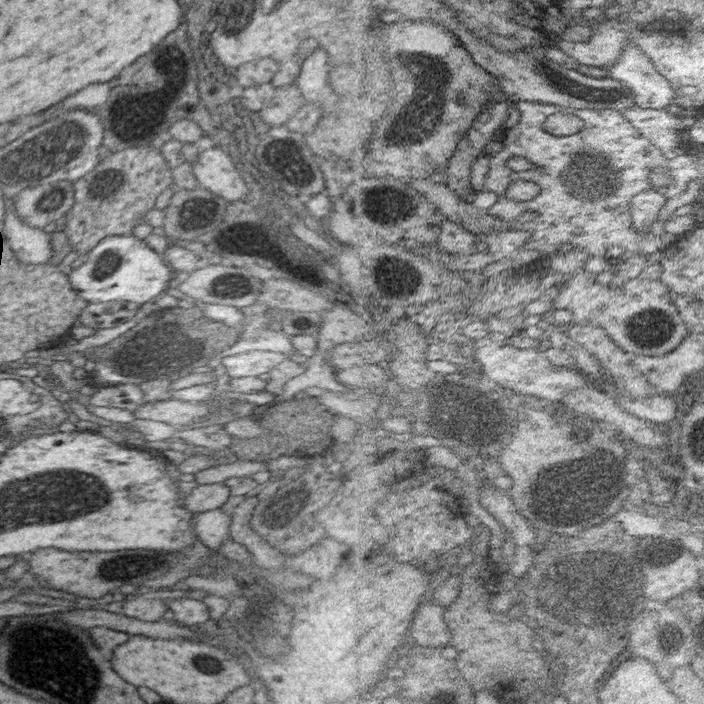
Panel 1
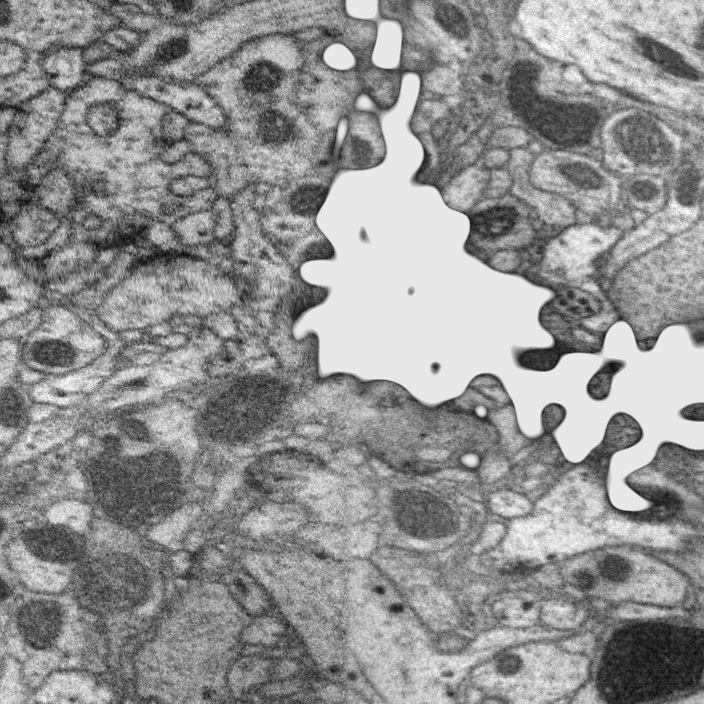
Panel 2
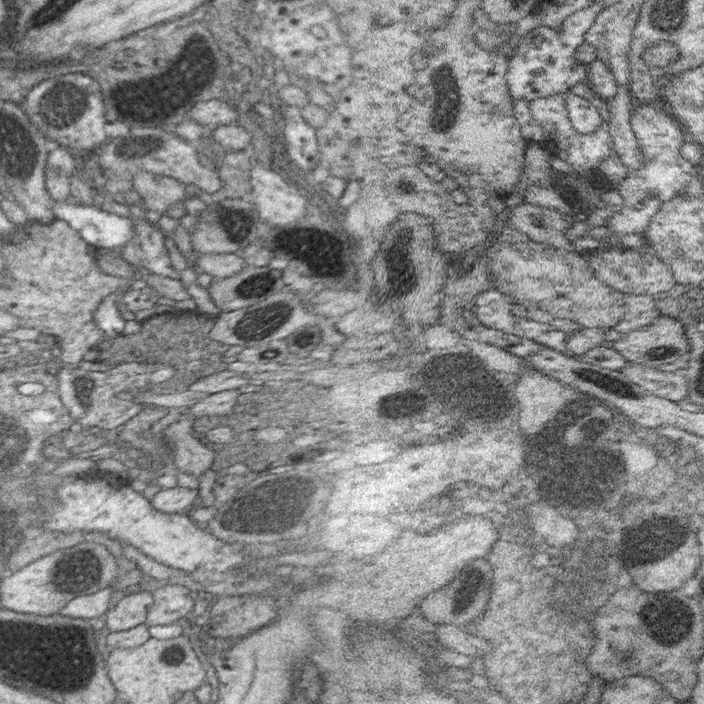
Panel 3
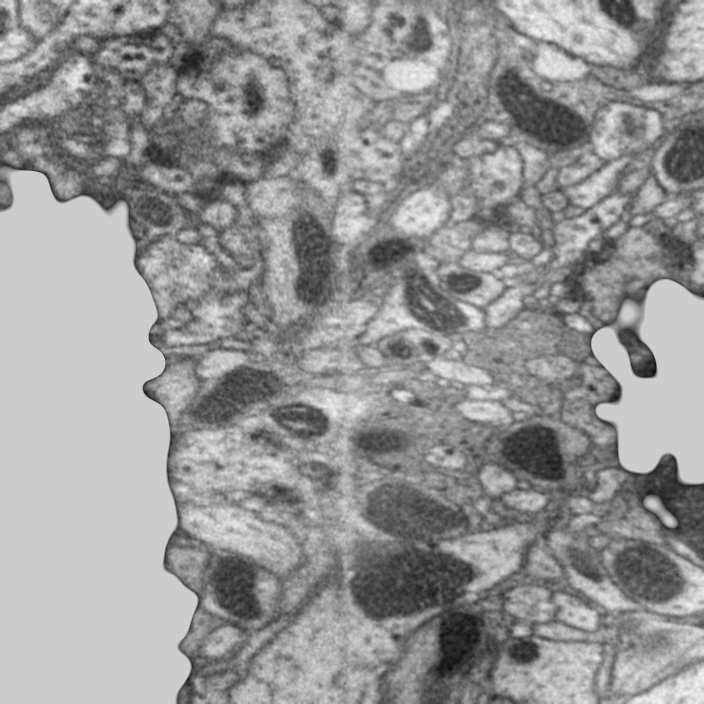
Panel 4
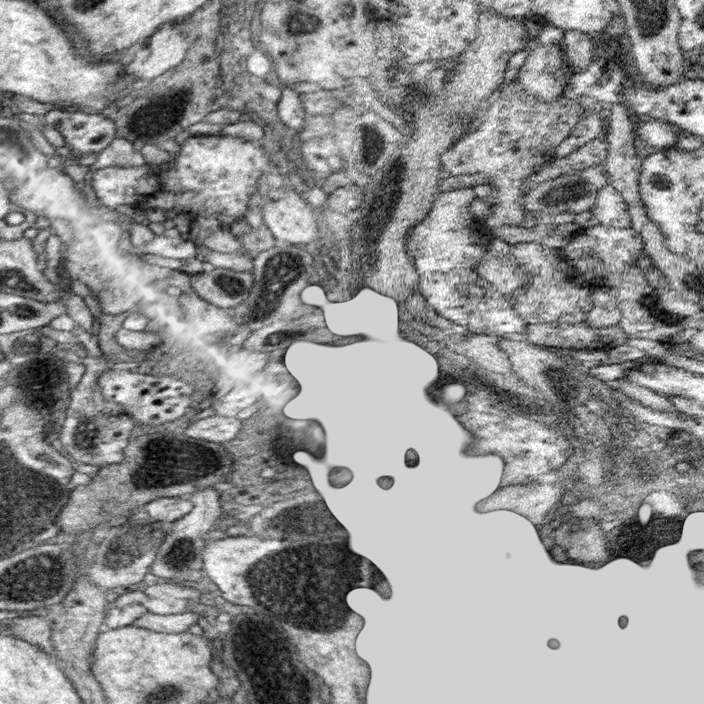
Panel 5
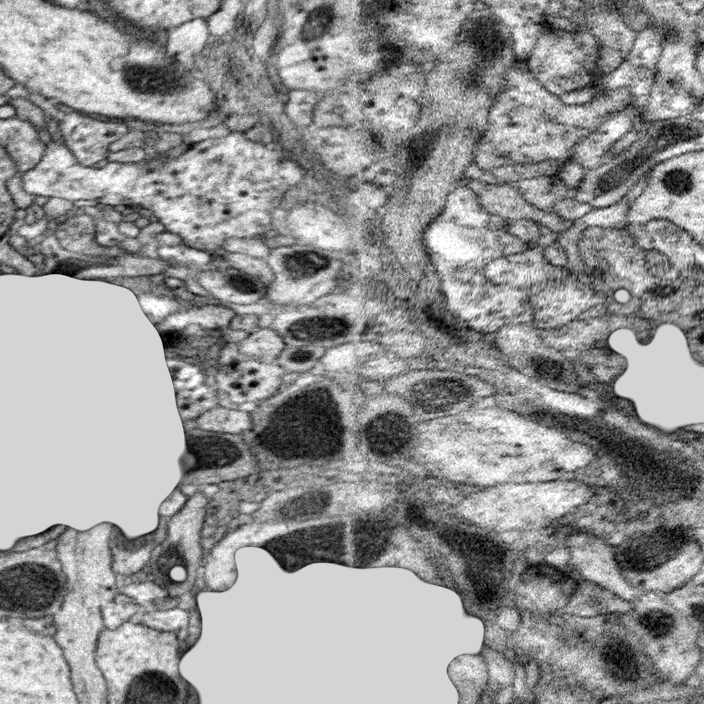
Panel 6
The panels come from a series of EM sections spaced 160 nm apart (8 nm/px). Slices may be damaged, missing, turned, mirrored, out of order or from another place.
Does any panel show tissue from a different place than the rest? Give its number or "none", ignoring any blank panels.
none

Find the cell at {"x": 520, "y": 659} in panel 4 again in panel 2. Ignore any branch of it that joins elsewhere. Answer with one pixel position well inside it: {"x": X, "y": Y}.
{"x": 527, "y": 677}

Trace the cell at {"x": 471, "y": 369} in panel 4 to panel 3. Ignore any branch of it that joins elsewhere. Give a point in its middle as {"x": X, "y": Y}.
{"x": 223, "y": 381}

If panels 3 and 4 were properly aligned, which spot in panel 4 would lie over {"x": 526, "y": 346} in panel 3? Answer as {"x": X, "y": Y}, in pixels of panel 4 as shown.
{"x": 189, "y": 358}

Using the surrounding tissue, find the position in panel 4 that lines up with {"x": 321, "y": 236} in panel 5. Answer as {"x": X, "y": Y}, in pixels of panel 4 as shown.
{"x": 369, "y": 238}

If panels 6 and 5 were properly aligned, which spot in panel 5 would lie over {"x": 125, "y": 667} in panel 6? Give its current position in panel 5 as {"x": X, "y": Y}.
{"x": 126, "y": 668}

